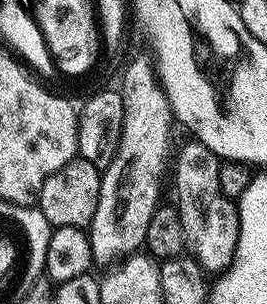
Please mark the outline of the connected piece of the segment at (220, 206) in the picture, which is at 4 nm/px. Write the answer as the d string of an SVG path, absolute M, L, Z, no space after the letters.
M189 138L187 142L180 148L175 148L174 162L170 167L170 183L172 179L173 185L176 186L174 205L180 210L184 245L190 255L192 251L191 258L201 267L226 269L232 263L233 253L236 252L240 231L238 207L233 200L227 199L220 192L218 173L222 160L197 139Z

